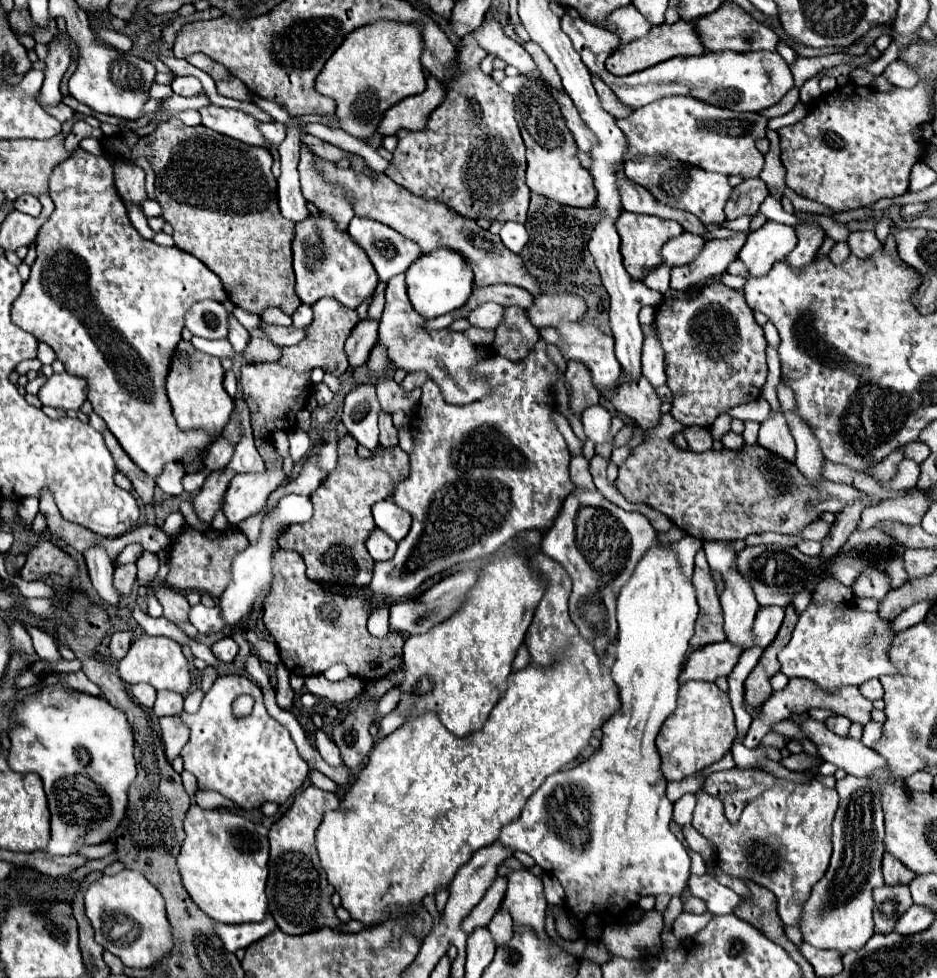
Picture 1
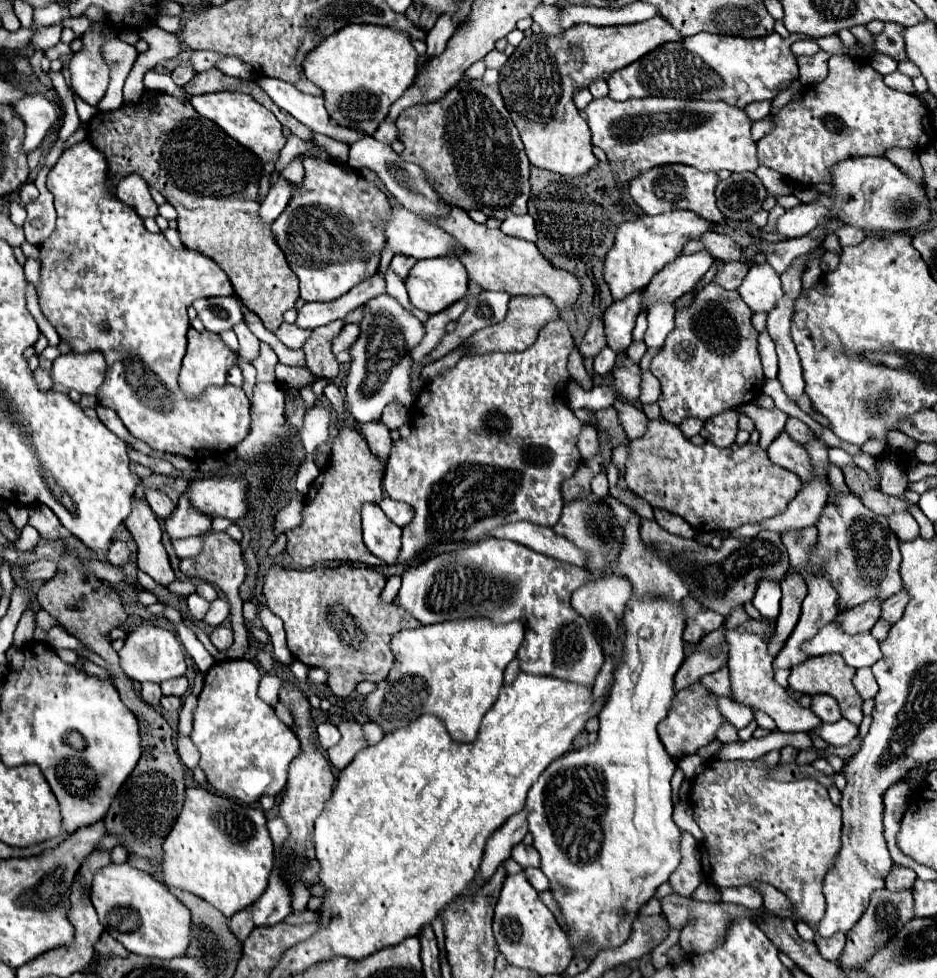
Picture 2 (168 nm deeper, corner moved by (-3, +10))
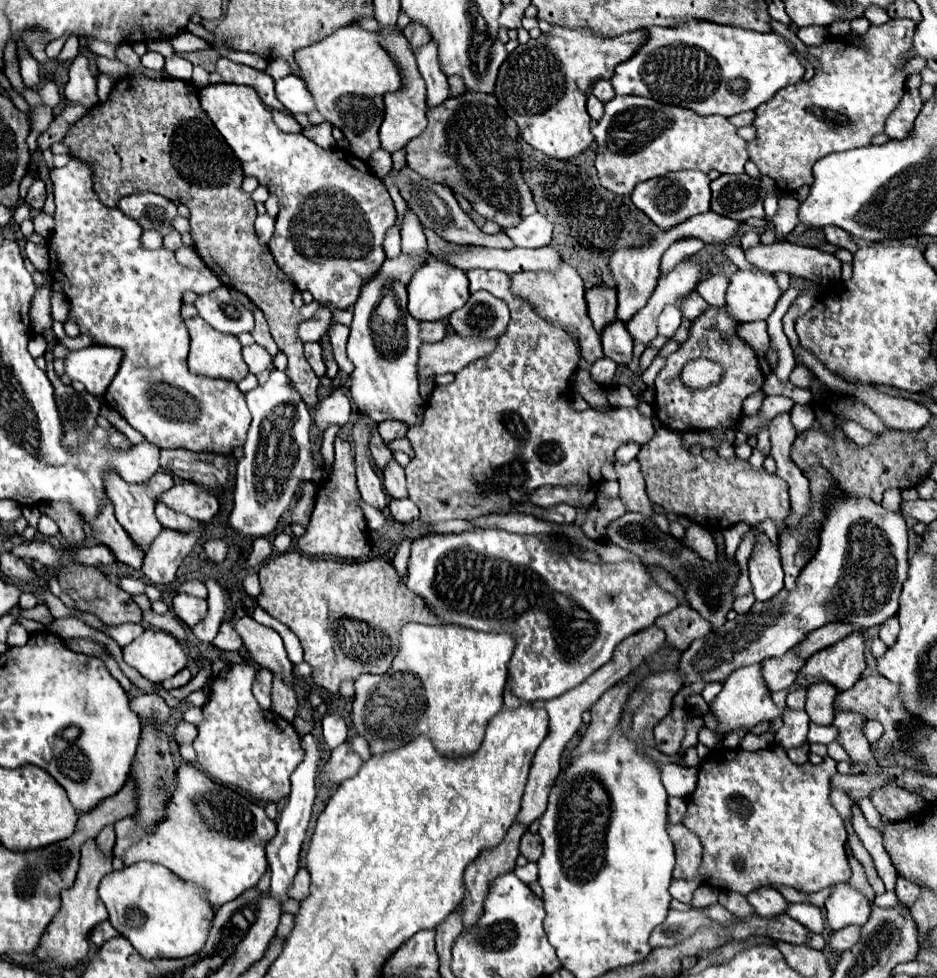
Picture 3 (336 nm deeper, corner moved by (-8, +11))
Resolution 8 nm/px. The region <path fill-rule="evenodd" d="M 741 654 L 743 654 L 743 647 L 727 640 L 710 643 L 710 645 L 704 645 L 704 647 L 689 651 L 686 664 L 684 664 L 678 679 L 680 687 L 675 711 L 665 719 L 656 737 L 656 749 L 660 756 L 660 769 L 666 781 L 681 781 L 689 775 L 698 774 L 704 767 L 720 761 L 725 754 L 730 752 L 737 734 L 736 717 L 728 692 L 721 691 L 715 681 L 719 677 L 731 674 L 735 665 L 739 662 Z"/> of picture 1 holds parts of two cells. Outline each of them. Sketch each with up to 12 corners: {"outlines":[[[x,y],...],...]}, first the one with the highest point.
{"outlines":[[[727,640],[691,649],[679,683],[729,676],[743,647]],[[710,681],[680,684],[656,737],[664,778],[730,752],[736,717]]]}

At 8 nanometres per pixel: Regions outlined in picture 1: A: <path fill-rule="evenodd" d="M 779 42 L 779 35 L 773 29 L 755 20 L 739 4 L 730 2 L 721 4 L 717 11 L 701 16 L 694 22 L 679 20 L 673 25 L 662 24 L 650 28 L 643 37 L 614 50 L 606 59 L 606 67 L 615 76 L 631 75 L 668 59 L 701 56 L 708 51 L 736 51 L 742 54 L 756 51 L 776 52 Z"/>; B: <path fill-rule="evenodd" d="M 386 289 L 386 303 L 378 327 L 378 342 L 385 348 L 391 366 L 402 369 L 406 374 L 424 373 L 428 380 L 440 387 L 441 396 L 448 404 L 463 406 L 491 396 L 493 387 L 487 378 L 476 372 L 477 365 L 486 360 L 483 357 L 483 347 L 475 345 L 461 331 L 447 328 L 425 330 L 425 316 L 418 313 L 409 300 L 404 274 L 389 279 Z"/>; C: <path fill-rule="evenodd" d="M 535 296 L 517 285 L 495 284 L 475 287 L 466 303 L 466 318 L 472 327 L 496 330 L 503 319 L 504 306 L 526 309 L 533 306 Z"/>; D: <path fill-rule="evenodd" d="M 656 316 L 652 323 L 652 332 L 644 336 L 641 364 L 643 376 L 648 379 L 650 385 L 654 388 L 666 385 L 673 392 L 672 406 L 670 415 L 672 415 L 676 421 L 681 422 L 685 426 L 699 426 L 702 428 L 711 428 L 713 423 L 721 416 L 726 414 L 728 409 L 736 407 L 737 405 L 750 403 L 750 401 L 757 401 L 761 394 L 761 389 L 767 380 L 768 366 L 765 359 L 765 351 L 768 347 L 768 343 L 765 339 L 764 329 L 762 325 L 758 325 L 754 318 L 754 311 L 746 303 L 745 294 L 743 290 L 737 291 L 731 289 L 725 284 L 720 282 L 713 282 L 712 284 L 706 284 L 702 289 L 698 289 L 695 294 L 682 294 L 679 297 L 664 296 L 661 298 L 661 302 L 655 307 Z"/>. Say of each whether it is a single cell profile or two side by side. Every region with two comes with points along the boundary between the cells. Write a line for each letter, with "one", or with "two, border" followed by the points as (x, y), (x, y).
A: two, border (695, 22), (696, 32), (708, 50)
B: one
C: two, border (503, 306), (492, 300), (484, 300), (467, 311)
D: two, border (654, 322), (655, 332), (663, 351), (666, 383)

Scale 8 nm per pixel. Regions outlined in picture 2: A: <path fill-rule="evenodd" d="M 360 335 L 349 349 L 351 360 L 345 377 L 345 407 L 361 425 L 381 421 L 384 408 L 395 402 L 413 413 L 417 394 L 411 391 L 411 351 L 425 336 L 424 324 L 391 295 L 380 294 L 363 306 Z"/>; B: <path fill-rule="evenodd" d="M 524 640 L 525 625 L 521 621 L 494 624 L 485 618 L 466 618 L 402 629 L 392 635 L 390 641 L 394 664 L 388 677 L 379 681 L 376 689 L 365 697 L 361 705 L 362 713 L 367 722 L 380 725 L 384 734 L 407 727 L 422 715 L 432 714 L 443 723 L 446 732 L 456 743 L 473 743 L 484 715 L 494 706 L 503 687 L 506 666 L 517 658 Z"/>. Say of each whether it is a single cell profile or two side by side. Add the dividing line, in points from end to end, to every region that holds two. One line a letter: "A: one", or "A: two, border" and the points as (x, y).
A: one
B: one

